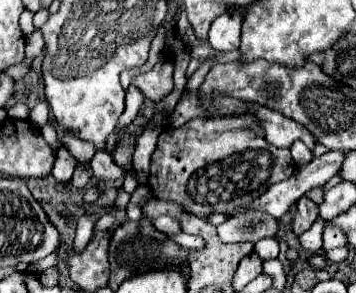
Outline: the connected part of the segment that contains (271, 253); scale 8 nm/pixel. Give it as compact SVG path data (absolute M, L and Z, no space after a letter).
M276 238L262 239L254 245L254 251L262 261L277 258L279 254L279 241Z

